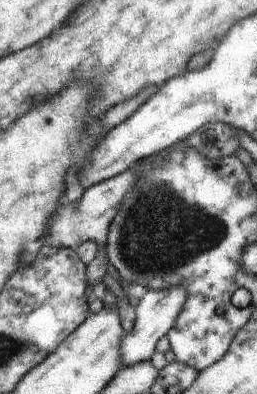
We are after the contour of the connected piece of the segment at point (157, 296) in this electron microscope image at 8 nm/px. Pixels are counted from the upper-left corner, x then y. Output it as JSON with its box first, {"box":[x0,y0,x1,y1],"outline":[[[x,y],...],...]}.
{"box":[120,286,186,369],"outline":[[[176,286],[176,288],[168,288],[168,290],[148,289],[146,294],[138,300],[135,309],[136,319],[132,330],[124,332],[124,336],[122,336],[122,344],[120,344],[122,369],[151,360],[150,358],[156,352],[156,344],[174,326],[184,302],[186,302],[186,288],[184,286]]]}

